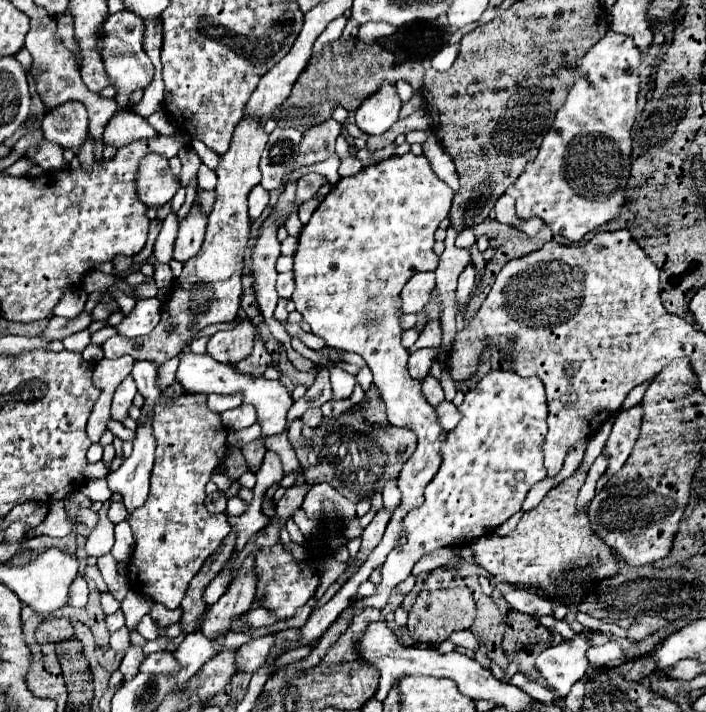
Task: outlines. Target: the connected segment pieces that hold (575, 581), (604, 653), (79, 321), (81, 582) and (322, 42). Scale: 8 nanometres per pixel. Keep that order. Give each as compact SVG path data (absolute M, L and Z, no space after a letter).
M577 472L549 490L539 506L523 514L521 522L509 536L487 534L471 542L469 548L473 550L475 564L503 582L519 588L541 588L547 598L565 604L581 602L597 580L615 576L617 562L611 548L589 528L587 508L583 512L577 512L575 508L577 492L585 482L585 476L585 472Z
M607 642L607 644L599 646L599 648L591 648L587 652L587 660L591 664L599 664L599 666L603 666L603 664L621 666L621 664L627 662L627 658L625 658L625 654L623 654L623 650L621 650L621 646L617 642Z
M81 312L73 320L69 320L69 318L55 318L53 316L49 320L47 328L39 336L45 338L45 340L63 340L63 338L75 334L75 332L85 330L89 324L91 324L91 314L87 314L87 312Z
M75 578L75 582L71 584L71 606L75 608L81 608L87 604L87 594L89 594L89 588L87 588L87 582L85 578Z
M343 15L331 21L328 24L327 28L322 32L322 34L315 41L312 49L312 55L315 55L318 52L320 52L323 46L325 46L329 42L339 39L345 28L346 23L347 20Z

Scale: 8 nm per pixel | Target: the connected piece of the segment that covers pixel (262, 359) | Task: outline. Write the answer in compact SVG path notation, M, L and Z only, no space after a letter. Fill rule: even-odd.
M257 338L255 340L255 346L253 346L253 352L251 352L251 356L247 356L245 360L241 360L239 364L235 364L237 366L237 370L241 370L241 372L247 372L247 374L263 374L265 372L265 368L271 364L271 356L267 354L267 350L265 350L265 346L263 346L263 342Z

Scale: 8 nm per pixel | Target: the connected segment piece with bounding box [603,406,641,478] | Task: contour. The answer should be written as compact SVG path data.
M633 406L631 410L621 410L617 414L617 420L611 428L611 434L605 442L603 452L609 458L609 466L605 470L605 476L613 476L621 470L627 456L633 450L633 444L639 436L639 424L641 424L641 408Z

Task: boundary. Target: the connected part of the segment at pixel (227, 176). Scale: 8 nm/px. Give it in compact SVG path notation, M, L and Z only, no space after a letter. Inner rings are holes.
M245 118L237 124L233 132L233 140L229 150L221 156L217 172L217 198L213 210L209 214L209 224L205 232L205 244L201 246L199 254L189 258L183 264L181 276L175 280L173 296L169 296L161 322L153 334L145 338L121 338L113 336L103 344L103 352L107 358L121 358L125 354L133 356L135 360L151 360L155 364L165 364L179 352L189 348L189 340L205 326L215 322L231 322L239 310L239 296L241 296L241 274L243 274L243 258L245 246L249 240L251 220L247 216L247 196L253 186L261 182L259 158L267 144L267 134L263 132L263 122L257 118Z

